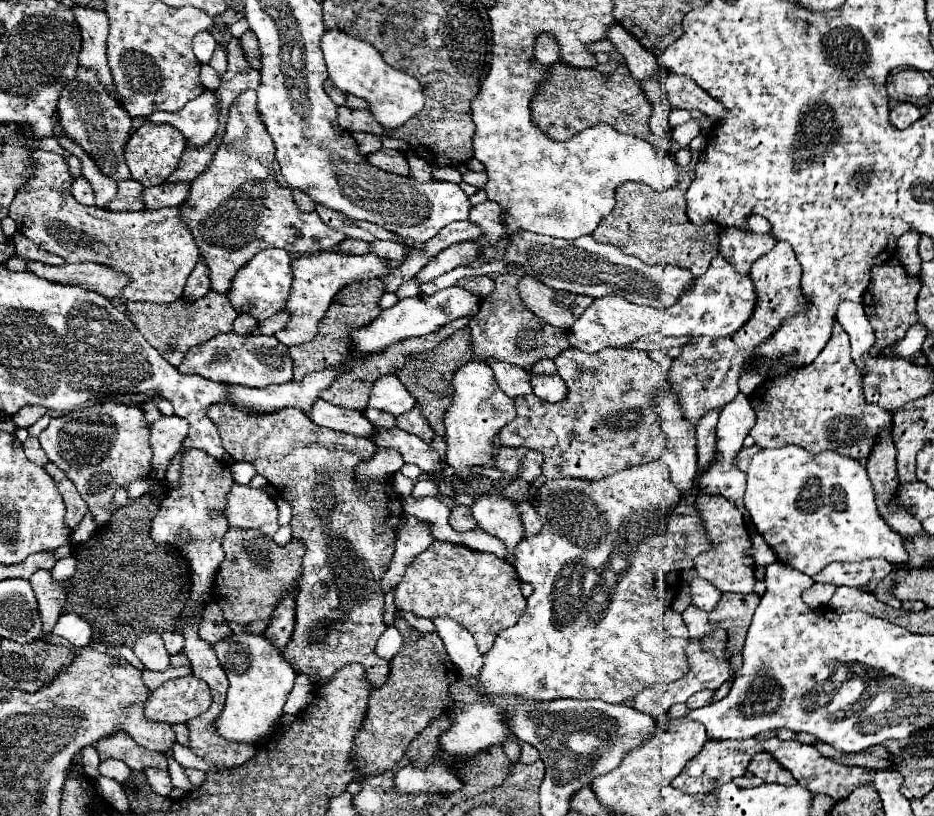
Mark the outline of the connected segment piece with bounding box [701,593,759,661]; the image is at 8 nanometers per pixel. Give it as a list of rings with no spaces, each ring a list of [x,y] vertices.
[[[725,593],[719,601],[717,611],[709,613],[711,627],[715,627],[713,633],[701,639],[707,645],[709,653],[729,661],[733,651],[743,649],[745,633],[751,625],[757,605],[759,605],[759,597],[755,593],[749,595]]]

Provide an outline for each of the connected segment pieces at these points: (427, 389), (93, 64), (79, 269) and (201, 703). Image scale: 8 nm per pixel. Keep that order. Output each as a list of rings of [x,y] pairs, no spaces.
[[[465,327],[461,331],[455,331],[453,337],[445,339],[445,343],[441,343],[441,347],[437,347],[437,349],[433,349],[429,353],[409,357],[405,367],[397,373],[397,377],[405,383],[405,387],[409,391],[413,391],[413,395],[419,401],[419,405],[423,409],[423,415],[427,417],[431,429],[441,437],[445,437],[443,415],[445,415],[447,407],[453,401],[451,379],[453,379],[453,375],[455,375],[455,371],[459,367],[463,367],[465,363],[469,363],[473,359],[473,355],[469,355],[469,351],[471,351],[471,347],[469,347],[469,327]]]
[[[73,5],[71,11],[73,11],[79,31],[81,31],[79,63],[83,67],[97,71],[99,81],[117,99],[117,93],[113,91],[111,71],[107,65],[107,31],[109,31],[107,13],[93,9],[93,7],[81,7],[81,5]]]
[[[27,261],[27,271],[35,273],[41,279],[53,281],[53,283],[67,283],[67,285],[77,285],[89,291],[95,291],[109,301],[115,301],[119,293],[123,291],[125,283],[129,279],[119,277],[111,267],[99,265],[99,263],[65,263],[65,265],[45,265],[39,261]]]
[[[195,675],[177,677],[151,693],[145,705],[145,717],[165,723],[187,723],[205,713],[211,705],[209,687]]]

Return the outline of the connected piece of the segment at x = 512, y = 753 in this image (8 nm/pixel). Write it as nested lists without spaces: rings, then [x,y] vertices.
[[[509,735],[509,739],[507,739],[507,743],[503,745],[503,749],[505,749],[509,761],[519,761],[519,741],[517,741],[515,735]]]

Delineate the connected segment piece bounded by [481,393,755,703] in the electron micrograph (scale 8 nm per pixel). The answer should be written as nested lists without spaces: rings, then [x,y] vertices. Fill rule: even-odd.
[[[737,395],[731,403],[727,403],[721,411],[719,423],[717,423],[717,457],[715,463],[705,469],[699,471],[689,493],[681,493],[673,483],[671,483],[671,475],[669,475],[669,467],[665,467],[665,463],[661,463],[661,459],[647,463],[647,465],[637,465],[637,467],[629,467],[625,471],[619,471],[611,477],[605,477],[601,481],[587,481],[587,479],[537,479],[537,483],[533,483],[529,495],[531,495],[531,505],[537,509],[537,513],[543,517],[543,529],[541,533],[537,533],[531,539],[523,539],[517,545],[515,551],[515,569],[519,573],[521,581],[527,581],[535,587],[533,595],[527,599],[527,611],[525,615],[507,629],[501,629],[497,633],[497,639],[491,647],[489,653],[485,653],[485,665],[481,669],[481,683],[485,687],[485,691],[489,695],[499,695],[499,693],[517,693],[517,695],[529,695],[533,699],[541,699],[541,701],[549,701],[549,699],[557,699],[557,697],[577,697],[577,699],[603,699],[609,703],[623,703],[629,697],[635,697],[639,691],[643,691],[645,687],[651,687],[655,683],[673,683],[677,679],[681,679],[681,675],[685,675],[685,671],[689,669],[689,665],[685,663],[685,647],[687,647],[687,639],[677,639],[671,637],[662,625],[662,617],[666,609],[668,609],[675,598],[675,594],[679,591],[679,577],[674,575],[672,587],[668,583],[668,575],[675,569],[675,561],[687,559],[687,557],[697,557],[705,551],[711,549],[707,533],[705,533],[705,525],[703,519],[695,507],[695,497],[699,493],[703,495],[717,495],[717,497],[725,497],[731,503],[737,505],[737,509],[743,513],[743,495],[745,495],[745,481],[747,481],[747,473],[741,473],[737,469],[737,465],[733,463],[737,453],[743,447],[743,439],[747,437],[747,433],[751,431],[755,419],[753,419],[753,409],[749,407],[749,399],[747,395]]]

